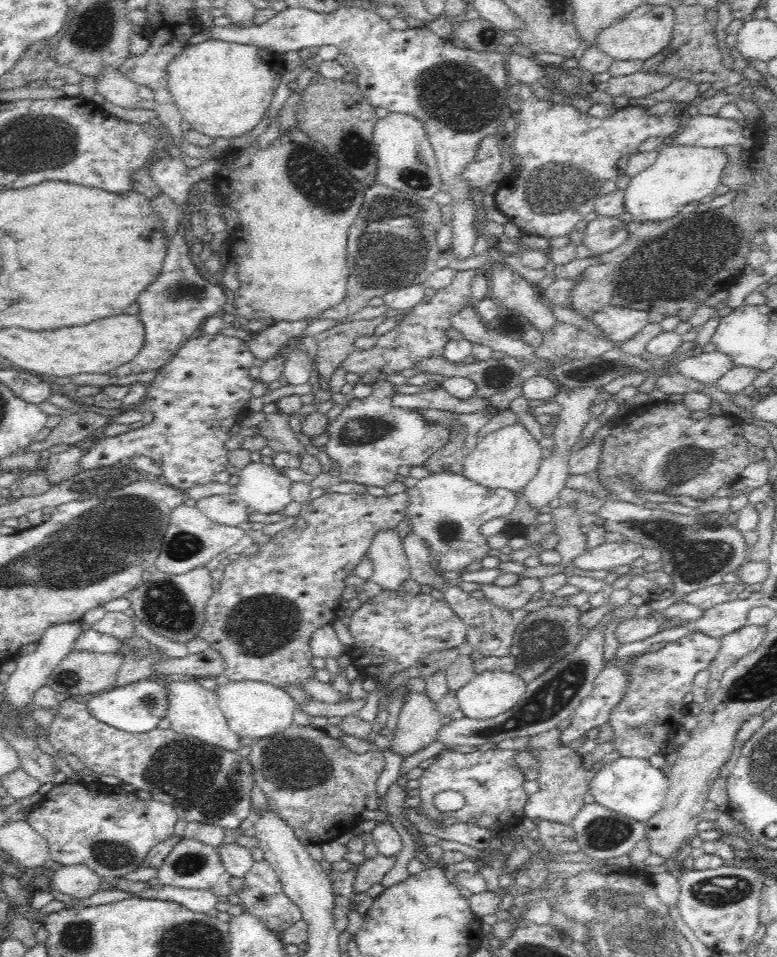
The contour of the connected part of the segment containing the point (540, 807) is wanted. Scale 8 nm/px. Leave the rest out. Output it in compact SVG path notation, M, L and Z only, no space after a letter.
M556 728L544 731L542 734L533 736L526 746L531 752L535 752L533 755L538 759L538 762L540 762L537 782L541 788L538 792L529 796L528 802L525 806L525 816L533 819L540 818L540 821L549 820L570 825L570 822L574 820L578 811L585 805L584 797L589 792L592 773L586 770L582 762L582 757L578 755L576 750L569 746L562 747L562 745L560 745L560 739L558 739L560 734L561 731Z

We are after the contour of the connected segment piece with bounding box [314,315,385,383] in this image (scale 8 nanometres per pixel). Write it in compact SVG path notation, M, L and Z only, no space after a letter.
M381 315L370 320L340 323L314 336L318 347L315 369L318 370L319 380L329 383L332 374L355 349L356 338L372 335L384 320L385 317Z

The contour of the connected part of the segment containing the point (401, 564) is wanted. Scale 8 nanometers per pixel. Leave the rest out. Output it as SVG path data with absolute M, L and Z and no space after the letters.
M394 529L378 531L366 557L372 563L369 580L381 586L383 591L403 592L402 584L410 579L410 567L403 541Z

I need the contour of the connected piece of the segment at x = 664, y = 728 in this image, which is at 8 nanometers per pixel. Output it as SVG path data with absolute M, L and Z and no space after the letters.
M691 631L687 636L681 637L678 641L668 642L666 646L657 652L648 652L644 655L629 657L626 661L610 658L604 662L604 667L622 668L629 673L629 682L622 701L612 710L607 722L614 732L611 742L613 750L620 754L620 757L642 759L646 762L654 754L662 754L662 749L668 745L670 734L675 734L681 728L681 720L689 715L689 704L684 702L687 694L692 693L694 680L700 672L709 672L712 662L718 658L720 650L724 646L724 637L712 637L702 631Z

